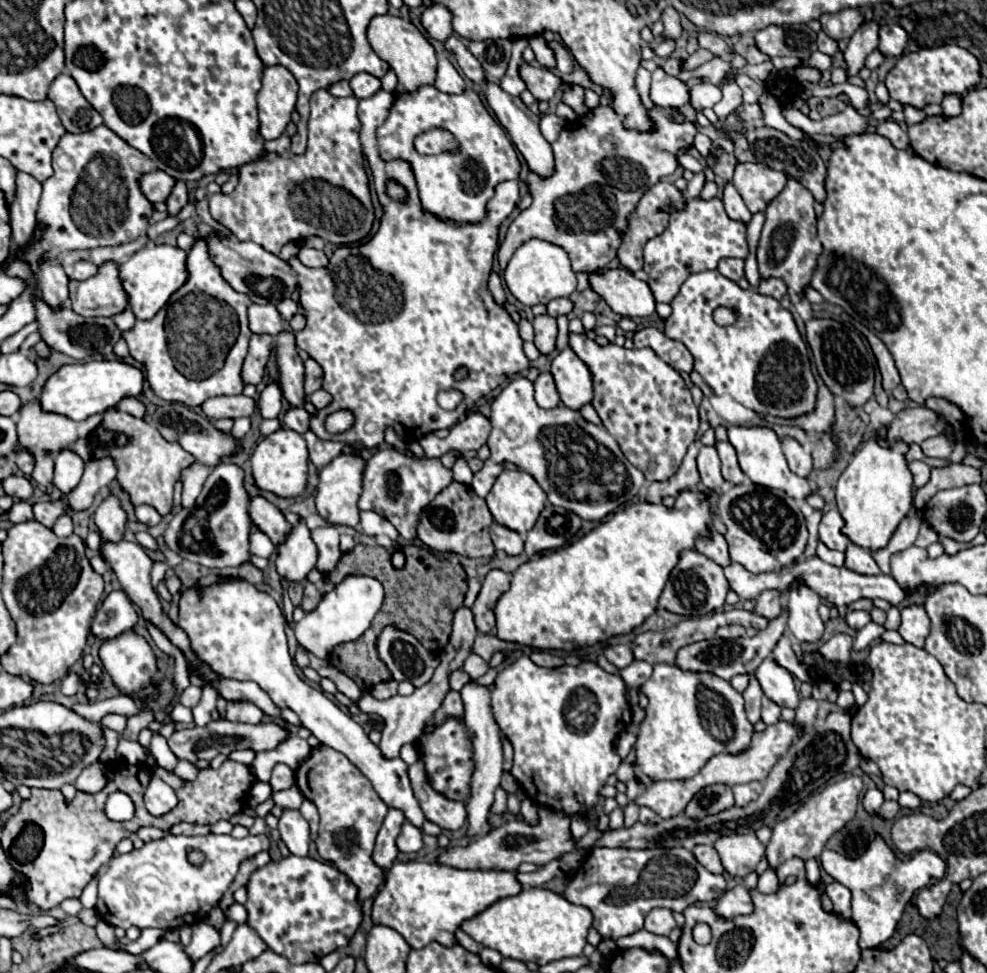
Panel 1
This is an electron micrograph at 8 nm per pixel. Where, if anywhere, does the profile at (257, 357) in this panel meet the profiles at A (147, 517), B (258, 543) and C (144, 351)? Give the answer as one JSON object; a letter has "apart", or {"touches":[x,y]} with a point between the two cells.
{"A":"apart","B":"apart","C":{"touches":[243,360]}}

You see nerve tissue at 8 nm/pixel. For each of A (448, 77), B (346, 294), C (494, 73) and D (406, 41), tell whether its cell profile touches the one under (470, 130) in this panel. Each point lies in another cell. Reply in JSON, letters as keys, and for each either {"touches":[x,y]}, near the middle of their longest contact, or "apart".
{"A":{"touches":[447,92]},"B":{"touches":[442,218]},"C":"apart","D":{"touches":[415,89]}}

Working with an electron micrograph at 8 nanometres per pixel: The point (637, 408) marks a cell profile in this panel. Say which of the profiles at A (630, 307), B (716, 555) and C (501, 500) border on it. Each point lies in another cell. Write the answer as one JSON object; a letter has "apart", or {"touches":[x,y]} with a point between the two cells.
{"A":"apart","B":"apart","C":"apart"}

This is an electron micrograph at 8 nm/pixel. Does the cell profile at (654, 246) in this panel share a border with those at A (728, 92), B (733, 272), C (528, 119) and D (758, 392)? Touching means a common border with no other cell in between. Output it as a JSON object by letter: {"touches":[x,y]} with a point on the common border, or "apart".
{"A":"apart","B":{"touches":[729,257]},"C":"apart","D":{"touches":[687,278]}}

